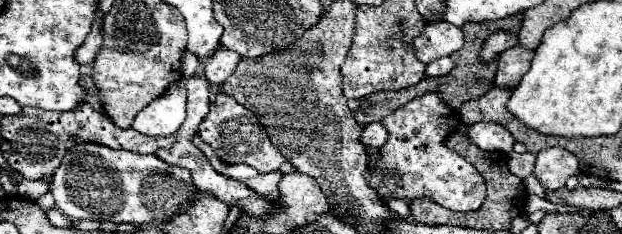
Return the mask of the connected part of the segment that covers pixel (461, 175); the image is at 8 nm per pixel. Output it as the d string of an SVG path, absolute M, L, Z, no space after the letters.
M426 93L412 99L404 107L388 115L382 125L388 129L388 141L380 149L382 159L372 167L368 181L382 199L398 197L412 201L416 197L436 199L452 211L476 211L484 203L486 185L474 165L444 147L444 139L458 127L460 115L446 107L436 93Z

